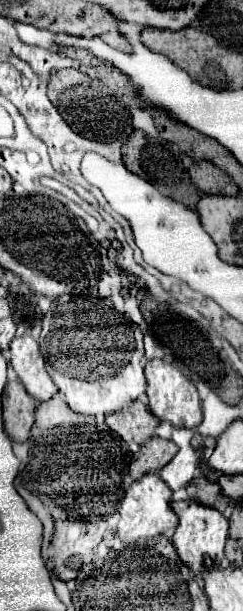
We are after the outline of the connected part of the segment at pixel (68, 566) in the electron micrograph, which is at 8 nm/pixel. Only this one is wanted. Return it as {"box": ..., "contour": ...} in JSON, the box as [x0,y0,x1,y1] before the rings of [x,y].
{"box":[52,519,101,581],"contour":[[[85,519],[55,521],[52,561],[56,565],[56,575],[62,581],[76,579],[82,569],[82,561],[90,555],[96,555],[96,547],[101,540],[101,532],[94,522]]]}

